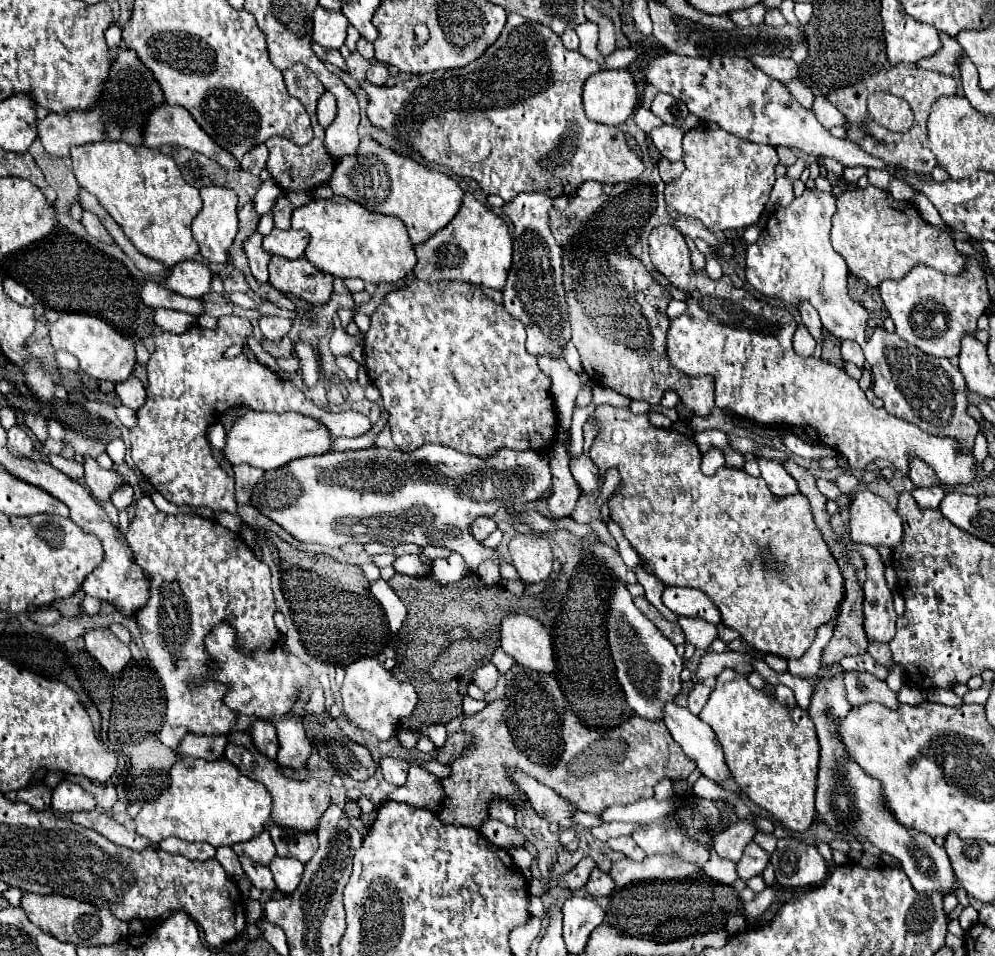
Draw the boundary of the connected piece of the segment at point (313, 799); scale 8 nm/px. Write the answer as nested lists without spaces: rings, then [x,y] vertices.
[[[247,730],[235,732],[229,736],[227,748],[225,748],[225,758],[229,762],[233,762],[241,774],[261,782],[273,796],[273,812],[271,812],[271,822],[279,824],[279,826],[287,826],[287,828],[295,828],[295,830],[303,830],[303,832],[311,832],[317,828],[319,818],[323,816],[323,812],[329,808],[331,804],[331,796],[329,796],[329,784],[325,782],[317,782],[313,778],[297,782],[287,778],[281,772],[281,766],[271,760],[271,758],[263,758],[263,754],[259,754],[259,750],[255,750],[255,746],[251,746],[251,734],[247,734]]]

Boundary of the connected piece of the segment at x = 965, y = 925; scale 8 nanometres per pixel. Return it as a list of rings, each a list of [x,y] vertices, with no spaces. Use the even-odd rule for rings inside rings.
[[[967,906],[967,908],[961,912],[961,916],[959,916],[959,924],[961,924],[963,930],[969,930],[971,926],[977,924],[977,918],[979,918],[979,912],[977,912],[973,906]]]

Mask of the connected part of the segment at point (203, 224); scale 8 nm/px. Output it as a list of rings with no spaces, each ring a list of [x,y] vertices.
[[[203,186],[201,188],[203,208],[193,220],[193,238],[199,242],[199,254],[209,262],[221,264],[227,262],[227,250],[237,234],[239,218],[237,218],[237,192],[221,186]]]

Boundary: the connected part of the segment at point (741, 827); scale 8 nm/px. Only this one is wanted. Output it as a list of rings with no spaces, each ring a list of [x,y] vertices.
[[[747,818],[747,820],[739,820],[735,824],[731,824],[727,830],[719,832],[715,836],[715,850],[721,858],[727,858],[731,862],[739,862],[747,842],[751,842],[757,834],[757,826],[753,822],[753,818]]]

